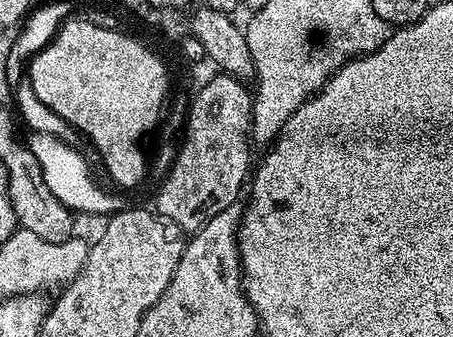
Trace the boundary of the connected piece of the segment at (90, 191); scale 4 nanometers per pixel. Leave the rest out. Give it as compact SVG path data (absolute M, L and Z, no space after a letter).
M32 131L26 144L39 162L43 170L43 180L51 189L51 194L59 198L62 207L73 209L85 214L112 215L115 212L124 211L128 202L122 193L113 191L105 192L92 178L91 170L84 156L74 145L63 143L54 135L41 134Z

